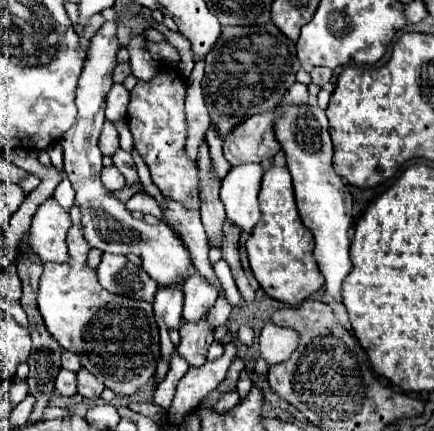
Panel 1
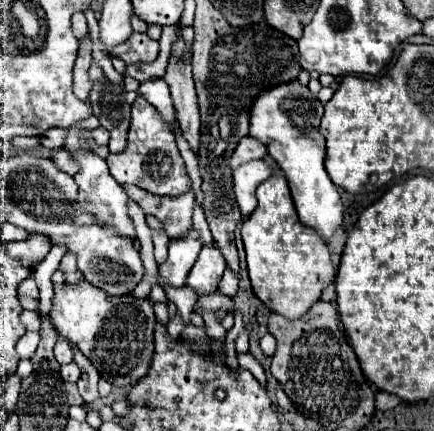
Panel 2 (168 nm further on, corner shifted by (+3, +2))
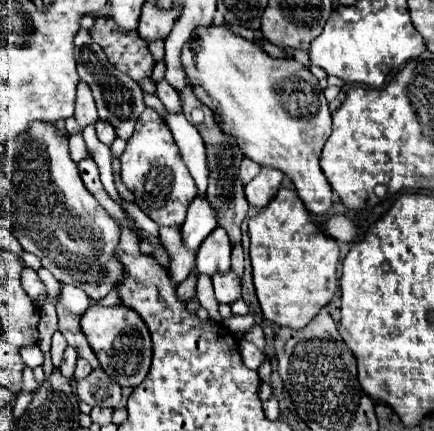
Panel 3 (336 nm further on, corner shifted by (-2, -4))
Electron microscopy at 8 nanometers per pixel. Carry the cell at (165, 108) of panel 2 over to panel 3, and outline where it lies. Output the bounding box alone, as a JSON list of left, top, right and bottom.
[164,111,208,197]

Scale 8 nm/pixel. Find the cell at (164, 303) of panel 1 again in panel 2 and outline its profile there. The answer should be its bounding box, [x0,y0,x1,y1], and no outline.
[159,229,201,287]

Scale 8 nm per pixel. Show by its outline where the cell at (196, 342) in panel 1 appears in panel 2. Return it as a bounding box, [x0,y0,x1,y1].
[199,291,233,311]

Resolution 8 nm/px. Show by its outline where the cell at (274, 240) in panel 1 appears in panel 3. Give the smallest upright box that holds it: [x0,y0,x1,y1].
[248,189,340,329]

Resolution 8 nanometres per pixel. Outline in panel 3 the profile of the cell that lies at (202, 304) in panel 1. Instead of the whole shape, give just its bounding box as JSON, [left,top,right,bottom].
[196,227,232,277]

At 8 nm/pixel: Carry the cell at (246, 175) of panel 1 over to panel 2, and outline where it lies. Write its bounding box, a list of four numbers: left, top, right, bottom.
[233,161,273,217]

